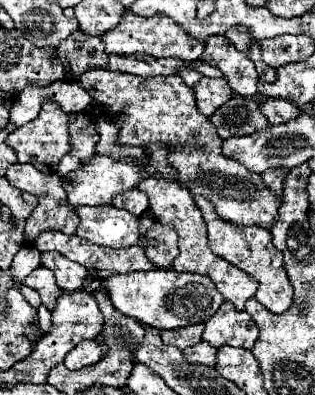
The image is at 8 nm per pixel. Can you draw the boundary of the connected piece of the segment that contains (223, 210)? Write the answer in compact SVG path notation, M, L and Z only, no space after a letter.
M93 69L85 71L79 81L77 81L97 103L99 111L113 121L119 127L119 135L117 135L117 143L121 145L133 145L133 147L143 147L147 149L149 143L159 141L163 145L169 147L169 163L171 167L177 171L177 183L183 185L185 189L189 189L191 195L203 195L205 199L209 199L215 207L215 213L229 223L235 225L261 225L271 229L273 223L277 221L277 209L281 205L281 199L277 199L275 195L271 195L271 191L267 187L263 187L261 175L247 171L247 167L243 167L239 161L223 157L221 155L221 141L215 125L197 111L195 107L195 97L193 97L193 89L185 85L185 81L179 75L169 75L169 77L151 77L151 79L143 79L131 73L121 73L121 71L111 71L111 69Z

